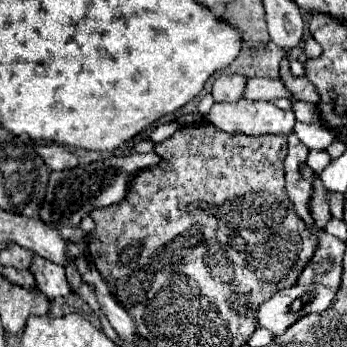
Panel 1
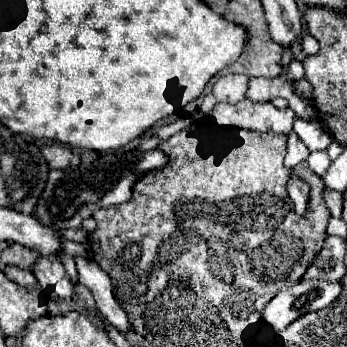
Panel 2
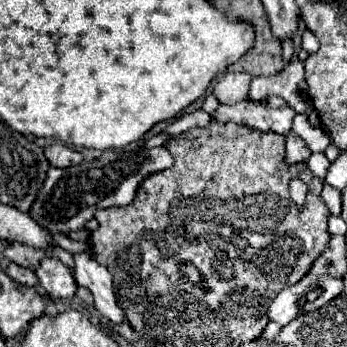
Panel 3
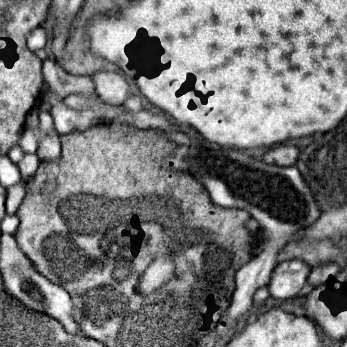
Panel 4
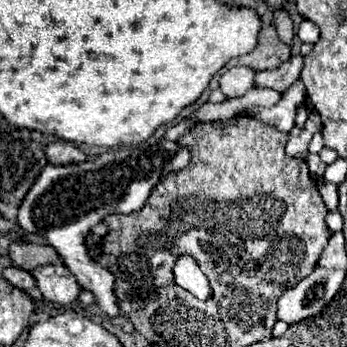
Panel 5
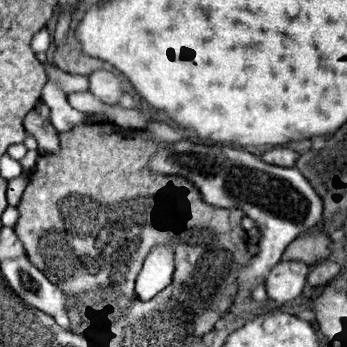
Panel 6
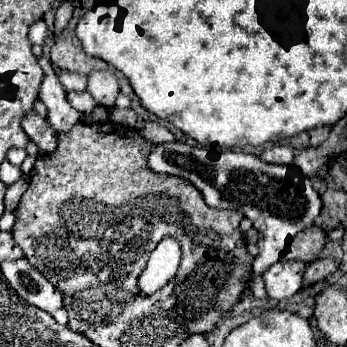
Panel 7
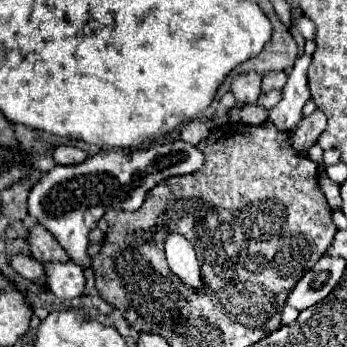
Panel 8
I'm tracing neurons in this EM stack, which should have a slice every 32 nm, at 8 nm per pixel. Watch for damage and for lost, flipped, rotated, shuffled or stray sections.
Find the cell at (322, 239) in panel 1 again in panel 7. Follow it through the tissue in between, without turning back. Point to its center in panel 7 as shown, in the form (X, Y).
(4, 249)

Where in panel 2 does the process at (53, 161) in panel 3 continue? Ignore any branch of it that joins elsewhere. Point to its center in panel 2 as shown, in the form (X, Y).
(59, 158)

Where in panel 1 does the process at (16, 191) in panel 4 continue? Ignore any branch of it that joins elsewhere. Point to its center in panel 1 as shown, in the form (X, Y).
(336, 200)

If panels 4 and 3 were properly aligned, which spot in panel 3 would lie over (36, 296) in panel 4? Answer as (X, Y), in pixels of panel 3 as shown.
(310, 296)

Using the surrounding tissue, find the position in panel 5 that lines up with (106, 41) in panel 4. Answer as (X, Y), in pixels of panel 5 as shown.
(238, 38)

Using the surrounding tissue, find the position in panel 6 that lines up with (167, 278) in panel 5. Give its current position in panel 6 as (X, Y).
(180, 277)

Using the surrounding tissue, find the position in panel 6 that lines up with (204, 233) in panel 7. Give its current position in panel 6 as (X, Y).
(200, 233)

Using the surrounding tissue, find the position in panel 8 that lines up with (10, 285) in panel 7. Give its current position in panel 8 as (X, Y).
(336, 285)

